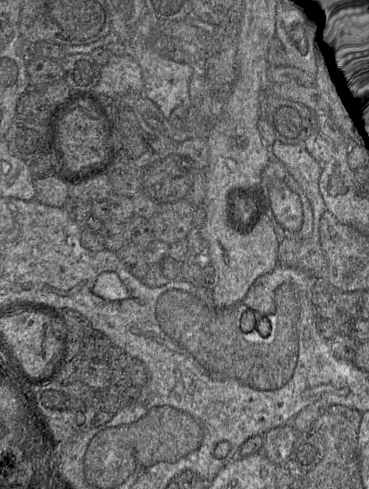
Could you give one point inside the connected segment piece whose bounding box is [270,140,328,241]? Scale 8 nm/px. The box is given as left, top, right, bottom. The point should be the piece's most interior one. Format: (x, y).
(306, 170)

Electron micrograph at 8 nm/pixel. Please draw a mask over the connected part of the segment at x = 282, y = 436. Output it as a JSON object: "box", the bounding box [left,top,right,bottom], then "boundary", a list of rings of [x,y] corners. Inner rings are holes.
{"box":[262,424,298,466],"boundary":[[[292,424],[271,429],[264,434],[262,452],[274,464],[281,466],[290,458],[298,432]]]}

